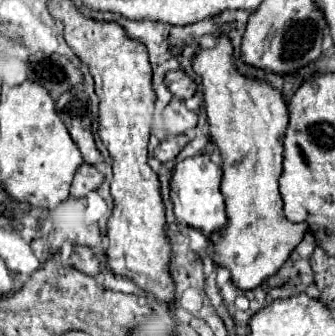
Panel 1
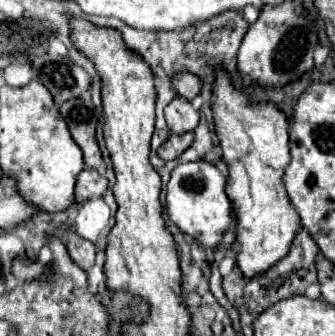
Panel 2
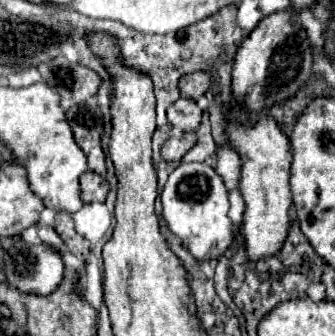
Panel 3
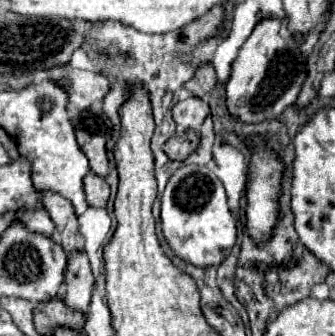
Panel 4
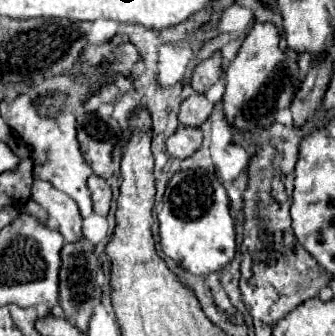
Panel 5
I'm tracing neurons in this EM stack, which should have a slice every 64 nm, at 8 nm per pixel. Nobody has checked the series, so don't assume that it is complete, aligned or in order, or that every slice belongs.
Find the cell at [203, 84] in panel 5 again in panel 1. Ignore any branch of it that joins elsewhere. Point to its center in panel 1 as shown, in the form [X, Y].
[183, 87]

